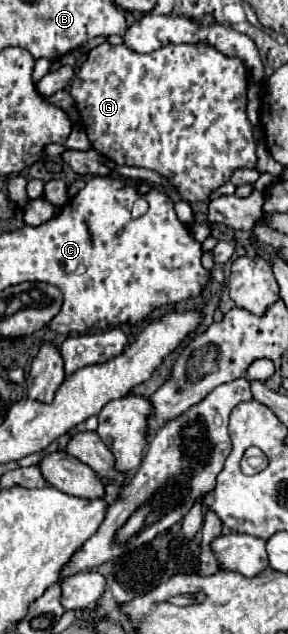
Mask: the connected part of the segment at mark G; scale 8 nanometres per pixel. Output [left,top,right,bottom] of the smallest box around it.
[70,42,256,204]

